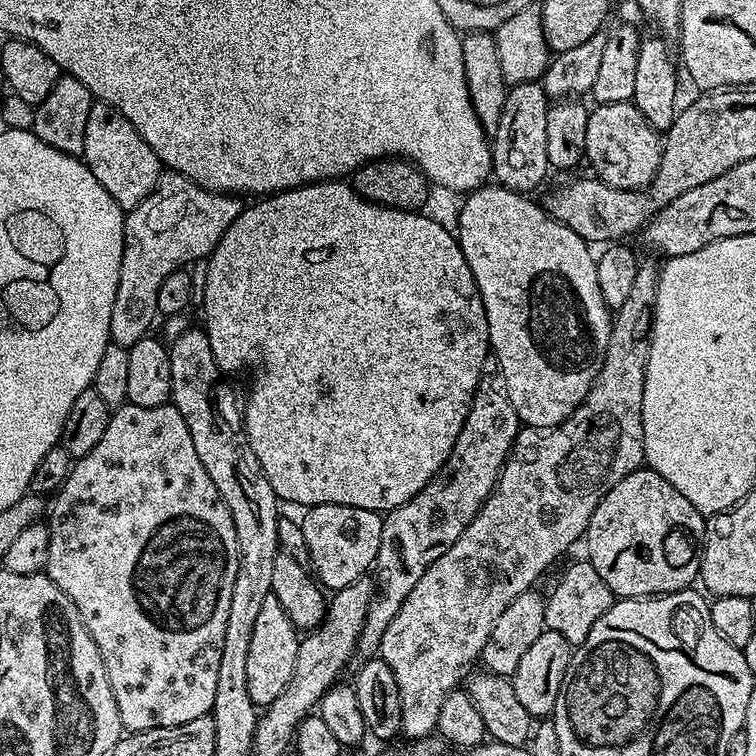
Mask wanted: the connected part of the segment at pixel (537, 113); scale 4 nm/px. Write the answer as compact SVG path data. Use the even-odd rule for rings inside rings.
M540 82L514 84L502 106L502 118L498 118L498 130L491 133L492 176L503 188L525 194L535 193L535 188L547 178L550 165L546 158L546 114L550 98Z

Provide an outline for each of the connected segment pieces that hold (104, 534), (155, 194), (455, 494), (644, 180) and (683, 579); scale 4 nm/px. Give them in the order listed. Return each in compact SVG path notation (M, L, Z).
M126 402L115 409L108 419L106 434L102 434L102 442L98 442L90 454L79 457L73 463L70 478L66 478L51 501L46 523L50 534L46 574L54 586L58 586L58 590L62 590L62 594L66 594L66 598L78 606L78 614L82 614L82 622L86 622L90 638L94 638L94 646L98 646L98 654L102 654L106 678L110 678L110 690L114 690L121 729L141 732L166 726L182 726L182 722L209 715L214 706L214 690L218 690L218 662L222 659L222 638L226 638L230 594L234 594L234 577L238 575L240 565L238 538L234 534L234 518L230 518L226 502L222 502L210 474L199 461L190 430L177 408L170 402L158 407L140 407Z
M165 171L154 190L124 218L122 270L118 294L110 314L110 340L119 348L130 349L149 335L152 319L157 319L156 295L166 274L179 272L194 260L211 256L222 234L242 210L237 197L211 192L198 186L181 172Z
M489 352L480 368L479 384L472 395L471 410L459 431L450 458L410 502L384 516L382 537L372 574L376 590L371 596L370 607L356 643L359 659L373 659L379 653L387 627L411 590L414 590L426 570L457 541L462 530L476 517L477 510L499 480L500 471L521 426L506 391L506 378L498 366L498 358L495 353Z
M632 102L621 104L596 104L589 111L586 126L586 160L592 163L595 175L604 184L609 184L622 190L643 190L651 184L660 166L662 153L662 136L652 128L651 123Z
M641 466L598 502L586 533L586 558L602 574L613 597L651 598L680 592L700 575L705 523L705 513L690 506L666 478Z

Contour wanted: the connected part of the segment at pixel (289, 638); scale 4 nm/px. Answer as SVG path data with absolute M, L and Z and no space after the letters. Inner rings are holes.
M268 596L258 614L258 622L254 622L254 638L250 638L250 654L246 657L246 690L250 690L250 698L256 705L266 706L286 690L294 674L294 658L300 641L297 628L286 618L286 610L282 610L282 602Z

